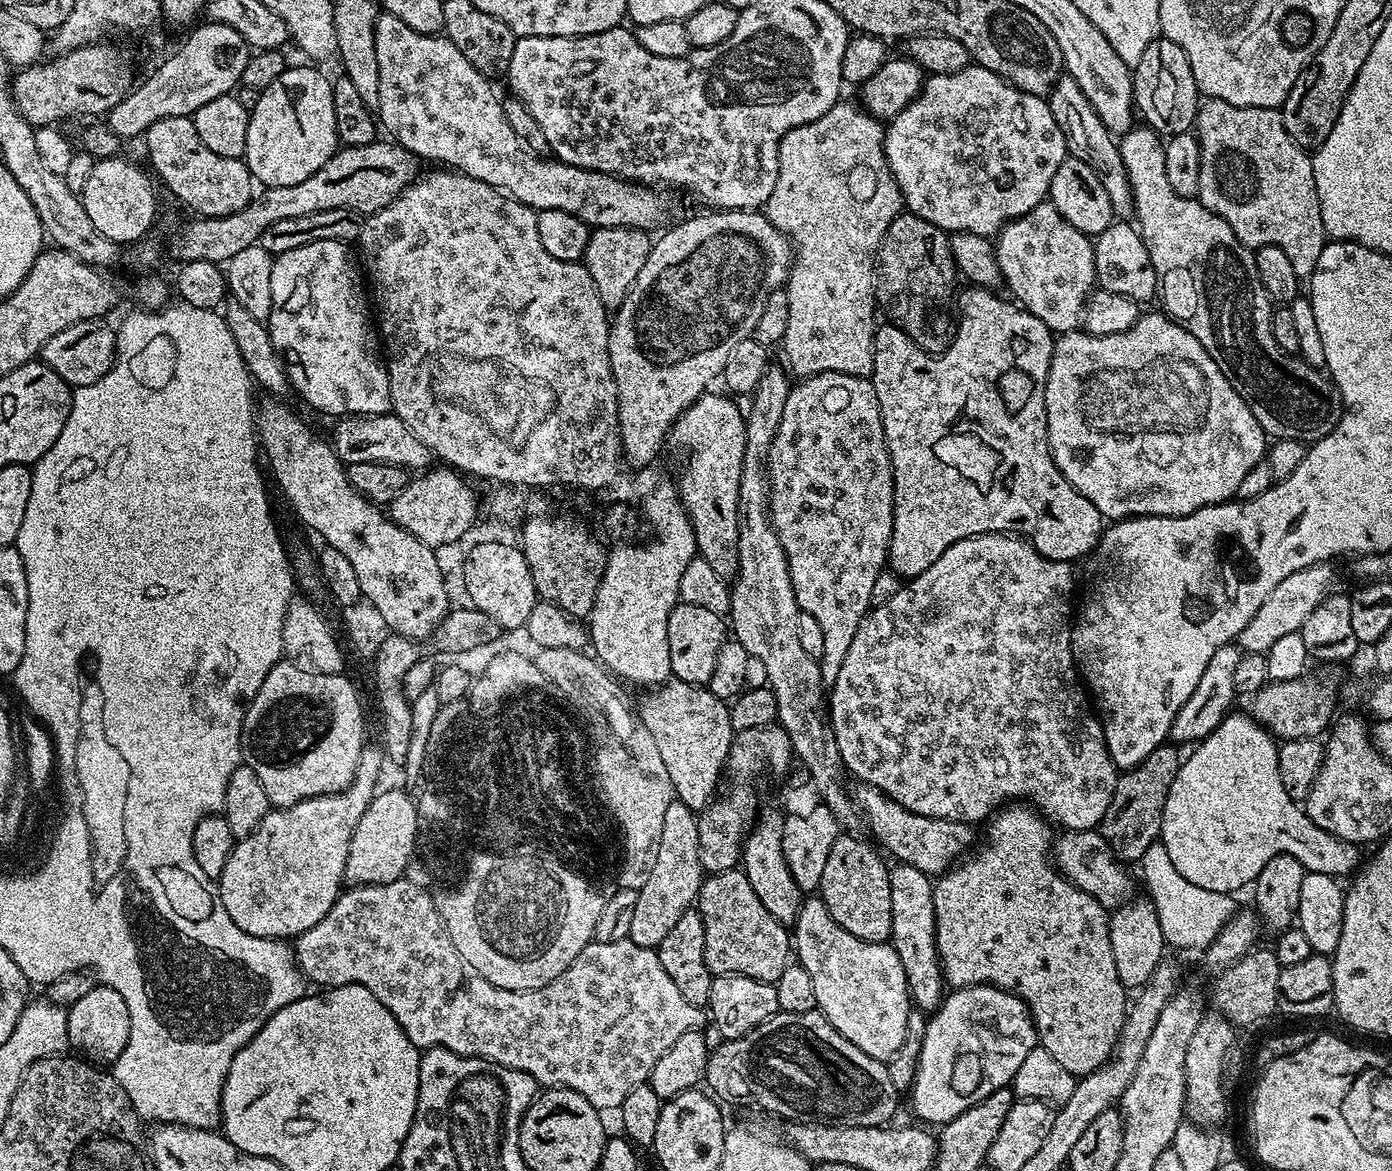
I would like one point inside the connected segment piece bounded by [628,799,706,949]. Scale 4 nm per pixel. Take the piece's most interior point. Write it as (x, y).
(675, 879)

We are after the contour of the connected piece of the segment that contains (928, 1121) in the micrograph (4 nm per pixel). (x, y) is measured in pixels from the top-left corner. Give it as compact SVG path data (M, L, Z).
M972 984L969 988L949 991L940 1007L927 1021L915 1076L910 1085L912 1112L920 1119L917 1121L928 1126L943 1126L978 1102L990 1098L990 1094L998 1089L1009 1087L1026 1054L1030 1054L1030 1050L1037 1046L1036 1023L1032 1020L1028 1007L1016 993L1007 992L1004 988L994 988L991 984Z

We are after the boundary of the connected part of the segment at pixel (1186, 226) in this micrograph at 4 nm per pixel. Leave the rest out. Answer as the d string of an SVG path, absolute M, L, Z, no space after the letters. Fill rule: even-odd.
M1133 127L1131 132L1123 135L1119 145L1132 191L1134 220L1150 254L1150 262L1154 262L1158 296L1164 299L1163 311L1190 334L1194 334L1204 348L1210 349L1218 362L1218 370L1226 374L1226 382L1238 390L1242 402L1250 406L1250 414L1258 418L1262 430L1269 437L1315 442L1330 434L1330 430L1334 430L1339 422L1342 411L1336 385L1321 369L1308 365L1299 355L1283 352L1278 342L1274 342L1274 304L1268 299L1258 278L1253 249L1243 244L1227 222L1218 218L1218 214L1206 210L1199 199L1178 194L1174 186L1170 186L1170 178L1166 178L1165 141L1151 128Z

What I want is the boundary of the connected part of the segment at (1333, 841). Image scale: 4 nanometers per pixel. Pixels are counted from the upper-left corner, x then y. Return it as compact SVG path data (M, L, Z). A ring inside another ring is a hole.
M1229 714L1224 721L1195 745L1192 753L1183 757L1164 807L1159 843L1166 846L1174 870L1202 886L1202 890L1236 894L1239 888L1251 885L1262 874L1262 866L1275 856L1293 856L1302 862L1305 872L1317 872L1337 878L1348 878L1361 865L1361 849L1355 844L1331 836L1326 830L1314 826L1303 807L1282 786L1278 770L1278 744L1271 732L1261 728L1247 714Z

